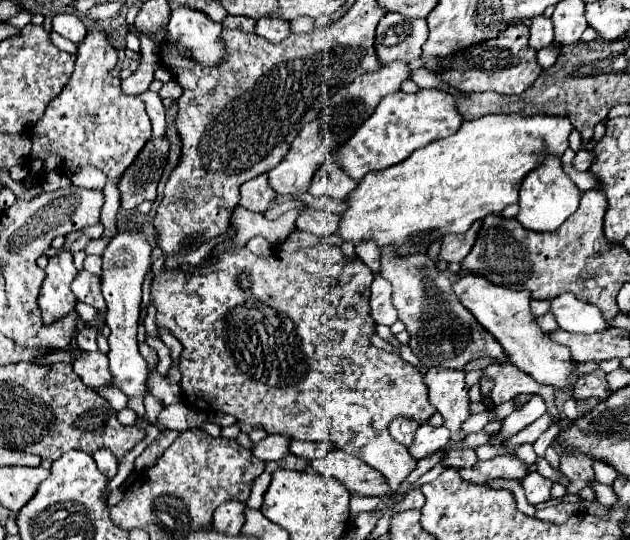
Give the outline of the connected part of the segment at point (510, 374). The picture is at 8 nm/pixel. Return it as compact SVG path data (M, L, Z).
M490 364L482 372L486 378L492 378L492 394L488 398L494 404L502 404L506 400L512 400L516 394L530 392L540 394L546 400L547 413L558 416L558 408L554 406L554 390L550 386L540 386L534 378L528 378L522 370L516 370L512 364Z

